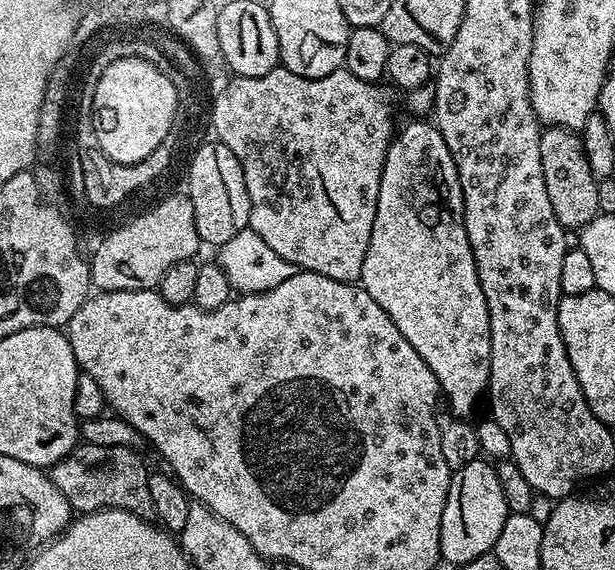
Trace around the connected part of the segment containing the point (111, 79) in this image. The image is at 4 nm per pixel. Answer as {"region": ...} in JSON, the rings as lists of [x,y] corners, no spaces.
{"region":[[[122,59],[107,65],[98,77],[90,106],[92,128],[104,155],[116,163],[137,163],[162,144],[176,113],[176,91],[166,77],[146,60]]]}

